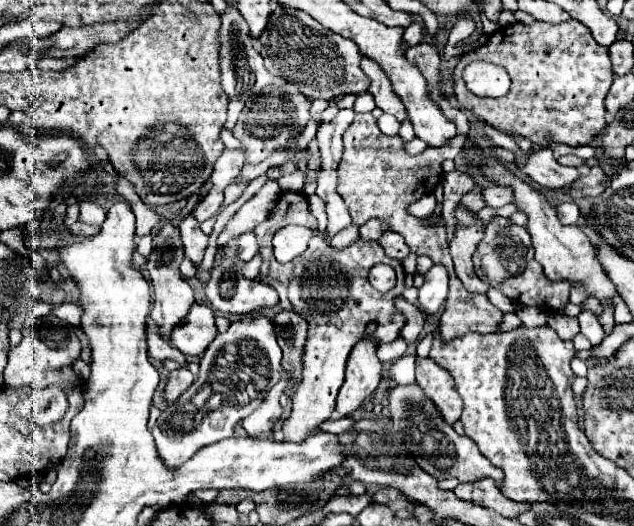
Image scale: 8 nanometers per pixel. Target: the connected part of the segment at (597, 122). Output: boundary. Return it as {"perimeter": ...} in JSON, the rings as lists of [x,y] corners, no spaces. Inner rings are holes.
{"perimeter":[[[570,19],[558,25],[542,21],[524,25],[516,21],[498,29],[480,49],[462,55],[454,69],[454,95],[460,107],[472,111],[478,121],[502,129],[502,133],[526,137],[538,147],[548,147],[550,141],[580,147],[588,145],[606,127],[604,97],[612,85],[612,75],[608,47],[598,45],[590,29],[580,21]],[[564,57],[574,61],[574,75],[568,75],[568,69],[564,69]],[[468,59],[486,59],[508,69],[512,79],[510,91],[500,99],[470,95],[462,81],[462,69],[468,65]]]}

